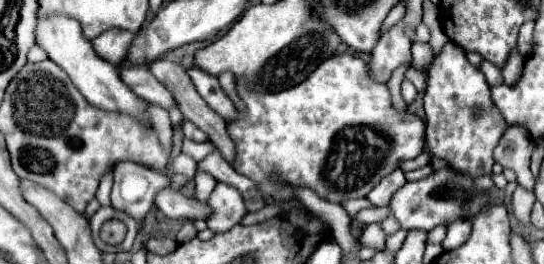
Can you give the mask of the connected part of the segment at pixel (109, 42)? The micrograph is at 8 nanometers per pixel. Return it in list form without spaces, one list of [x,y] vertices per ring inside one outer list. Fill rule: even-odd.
[[[109,29],[103,35],[99,35],[97,39],[93,39],[93,47],[99,57],[103,57],[115,65],[127,57],[127,51],[129,51],[133,39],[135,39],[135,33],[131,33],[131,31]]]

